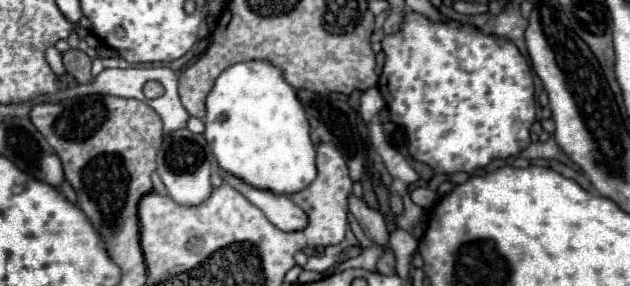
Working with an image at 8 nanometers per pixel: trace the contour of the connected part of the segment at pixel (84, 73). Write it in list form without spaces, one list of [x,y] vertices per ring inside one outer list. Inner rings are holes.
[[[69,49],[63,53],[63,65],[67,73],[71,73],[79,83],[91,81],[91,59],[87,61],[87,53],[79,49]]]

